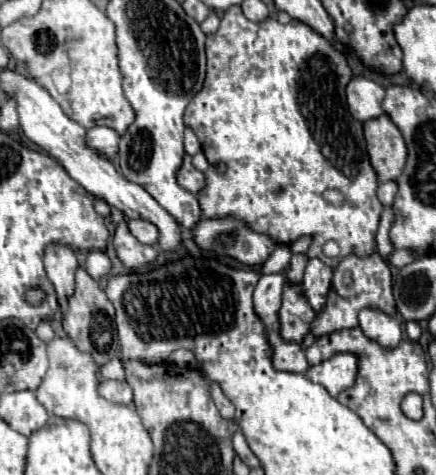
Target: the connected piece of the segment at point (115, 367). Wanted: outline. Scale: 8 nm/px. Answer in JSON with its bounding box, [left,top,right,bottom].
[101,358,125,380]

